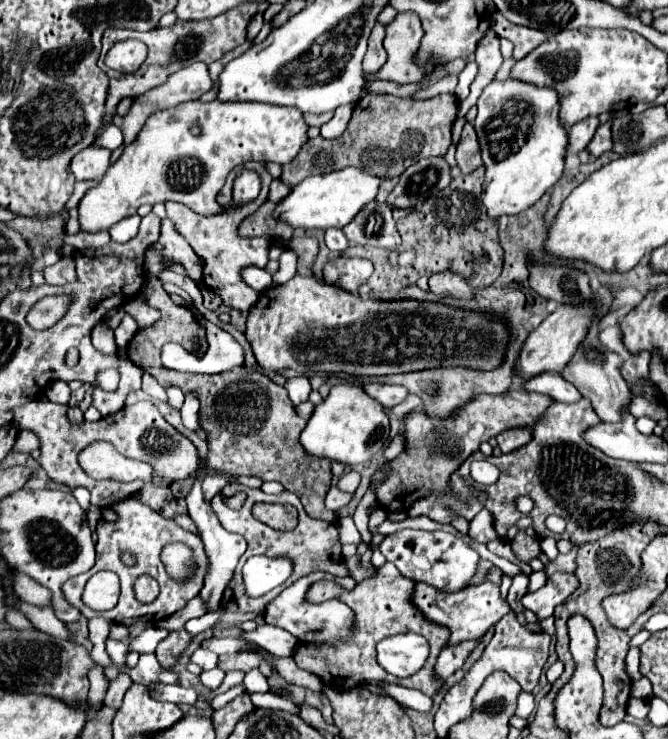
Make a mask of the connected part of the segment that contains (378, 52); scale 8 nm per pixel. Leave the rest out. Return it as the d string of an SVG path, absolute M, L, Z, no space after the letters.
M378 22L372 28L370 40L368 40L368 52L364 56L364 72L378 72L382 68L382 64L386 62L388 56L386 56L384 46L382 46L384 34L386 34L386 28L384 28L384 24Z

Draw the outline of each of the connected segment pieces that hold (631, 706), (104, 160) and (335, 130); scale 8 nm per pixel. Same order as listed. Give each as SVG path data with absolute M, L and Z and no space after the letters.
M630 698L627 706L627 713L636 719L644 719L649 709L650 705L647 701L638 698Z
M88 146L84 152L72 158L70 168L76 180L100 180L110 166L110 158L112 158L112 150Z
M344 104L344 106L336 108L334 118L320 128L320 136L326 138L326 140L332 140L336 136L342 136L344 130L348 128L348 120L350 118L352 118L352 106L350 104Z

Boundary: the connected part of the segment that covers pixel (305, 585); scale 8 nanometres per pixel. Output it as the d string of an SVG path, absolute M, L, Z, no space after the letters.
M314 572L314 574L308 574L300 580L296 580L292 586L288 586L276 600L272 600L272 604L268 606L268 612L266 612L266 622L272 624L272 626L278 626L278 628L284 628L288 630L290 634L294 634L300 642L306 642L306 644L318 644L318 642L332 642L332 640L342 640L342 638L348 638L350 636L350 624L352 624L352 616L354 612L340 600L340 598L332 598L332 600L326 600L326 602L320 602L320 604L312 604L306 600L306 594L310 590L310 586L318 580L332 580L336 584L340 584L342 588L346 590L352 590L356 586L356 582L350 578L350 576L334 576L334 574L328 574L328 572Z

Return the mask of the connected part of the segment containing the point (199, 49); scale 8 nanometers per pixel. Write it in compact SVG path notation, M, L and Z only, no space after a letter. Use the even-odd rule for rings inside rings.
M264 2L264 4L240 4L240 8L232 8L232 12L224 12L224 16L216 16L212 20L198 20L198 22L178 20L170 28L154 28L150 32L108 28L104 32L104 36L102 36L102 54L100 54L98 66L108 74L110 88L108 88L108 98L106 98L106 112L104 112L104 118L102 118L102 126L96 132L96 138L100 138L104 134L104 130L112 124L112 118L116 116L116 106L118 106L118 102L122 98L138 98L144 92L148 92L150 88L156 88L156 86L164 84L172 72L178 72L178 70L182 70L182 68L186 68L186 66L190 66L194 62L212 64L214 60L220 60L228 50L232 50L232 48L246 42L246 26L248 26L250 18L256 12L264 12L266 8L268 8L268 2ZM128 38L142 40L148 46L148 58L144 60L144 64L134 74L122 74L122 72L110 70L104 64L106 52L110 50L110 46L114 42L128 40Z

